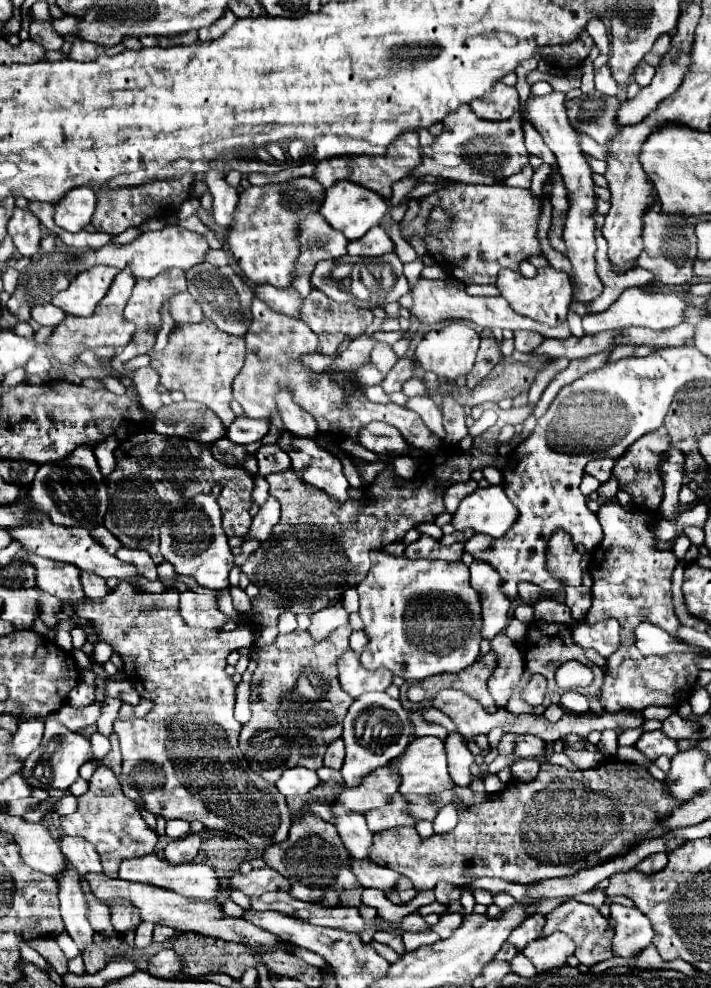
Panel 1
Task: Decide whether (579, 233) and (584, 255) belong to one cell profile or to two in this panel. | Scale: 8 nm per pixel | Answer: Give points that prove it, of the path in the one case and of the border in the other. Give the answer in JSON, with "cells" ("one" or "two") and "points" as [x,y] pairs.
{"cells":"one","points":[[585,239]]}

